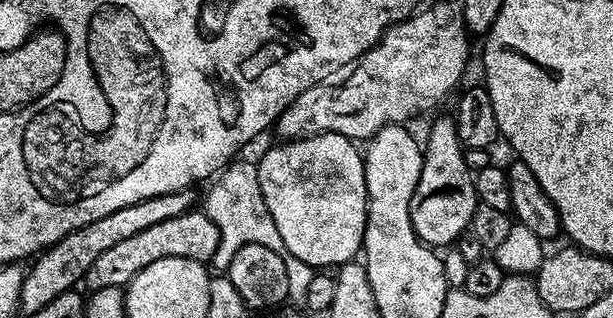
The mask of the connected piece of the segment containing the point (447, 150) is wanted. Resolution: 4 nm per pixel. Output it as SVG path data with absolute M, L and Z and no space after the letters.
M451 116L434 120L423 144L420 179L410 204L414 233L427 245L439 247L466 233L478 204L473 170L464 162L465 150Z

